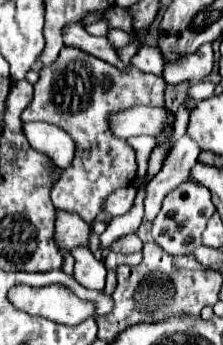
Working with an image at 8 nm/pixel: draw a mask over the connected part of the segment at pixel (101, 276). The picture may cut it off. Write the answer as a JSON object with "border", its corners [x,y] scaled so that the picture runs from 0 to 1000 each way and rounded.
{"border":[[[350,710],[314,728],[341,751],[332,768],[332,809],[386,832],[386,838],[430,838],[457,843],[466,838],[466,814],[475,814],[475,774],[466,762],[448,762],[439,751],[422,751],[422,739],[404,733],[395,716]]]}

